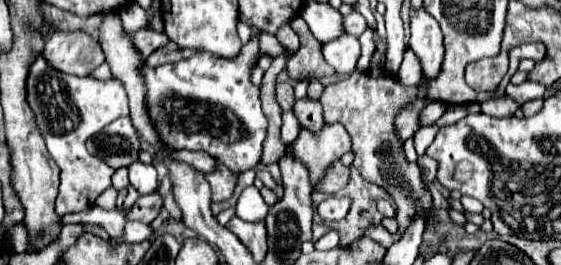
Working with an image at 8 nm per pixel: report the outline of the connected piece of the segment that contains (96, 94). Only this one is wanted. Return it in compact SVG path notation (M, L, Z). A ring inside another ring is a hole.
M39 53L27 75L27 103L35 113L35 123L45 139L49 155L61 169L59 197L55 203L57 215L63 217L65 213L79 213L93 207L95 199L111 187L113 169L101 159L89 155L85 141L117 117L129 113L129 101L123 83L119 79L99 81L95 77L65 75L51 67L43 53Z

